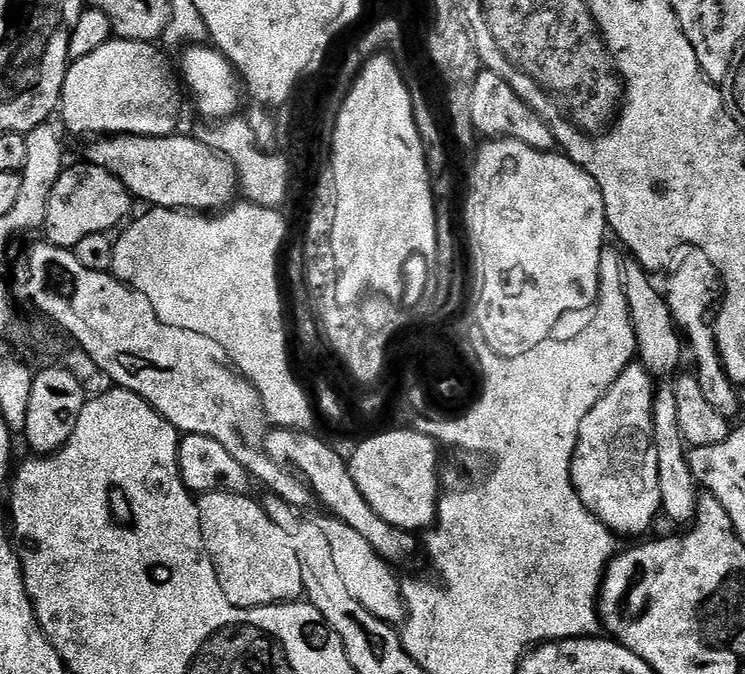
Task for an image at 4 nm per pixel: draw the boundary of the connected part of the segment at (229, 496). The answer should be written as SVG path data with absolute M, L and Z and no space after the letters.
M217 490L206 492L199 497L200 525L204 531L206 556L216 567L220 579L219 591L232 608L264 608L267 604L286 604L296 602L304 596L302 586L302 566L298 566L298 554L286 538L286 530L278 526L266 514L263 503L252 501L253 497L238 492Z

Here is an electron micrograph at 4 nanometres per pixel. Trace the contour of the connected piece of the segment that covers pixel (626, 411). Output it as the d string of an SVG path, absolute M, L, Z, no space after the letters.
M632 363L582 420L571 460L571 482L591 513L615 535L644 533L661 511L658 450L653 436L656 382L644 366Z

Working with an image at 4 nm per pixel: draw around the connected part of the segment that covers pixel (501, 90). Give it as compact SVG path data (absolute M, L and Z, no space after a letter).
M481 70L478 74L474 94L470 94L470 118L481 137L526 142L526 146L539 152L550 152L557 147L555 136L540 115L497 72Z

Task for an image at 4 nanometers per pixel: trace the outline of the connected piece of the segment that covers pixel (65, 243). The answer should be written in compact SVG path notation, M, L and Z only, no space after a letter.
M87 162L76 164L73 168L68 166L64 168L50 194L42 232L54 246L75 249L76 244L82 242L82 238L90 238L90 234L111 233L112 228L119 229L129 219L128 211L132 204L132 193L126 190L117 176L111 176L104 168Z

